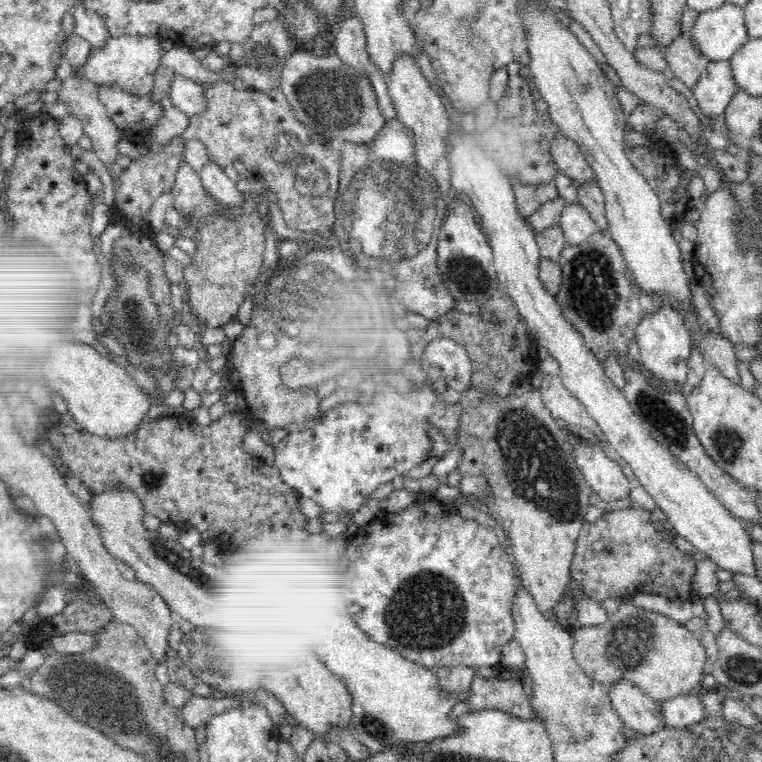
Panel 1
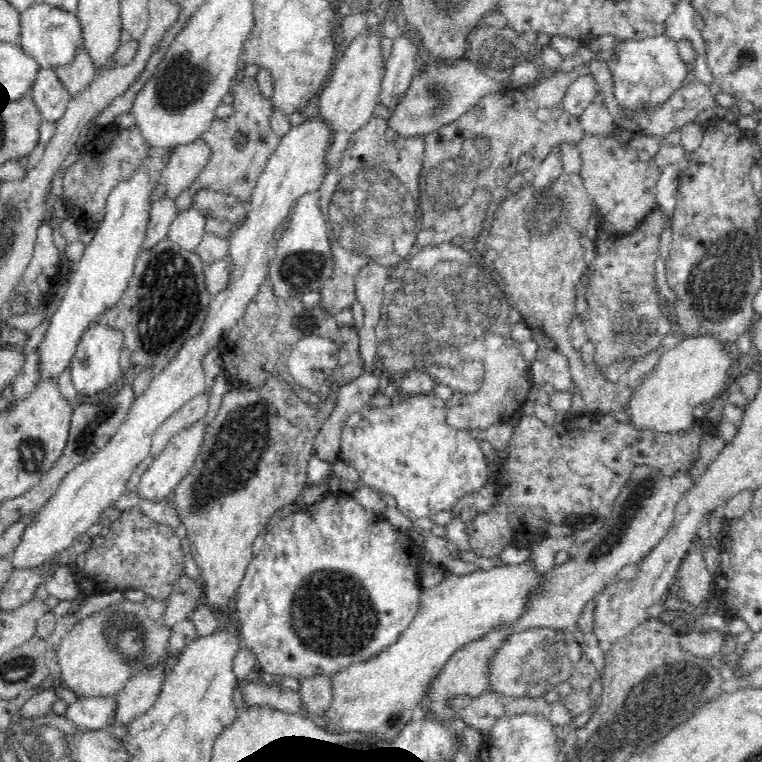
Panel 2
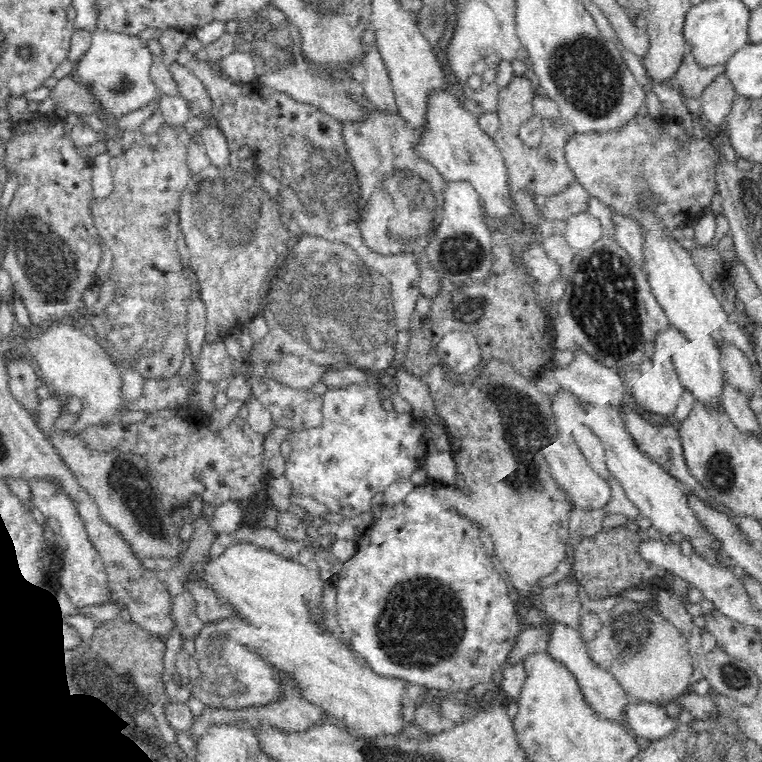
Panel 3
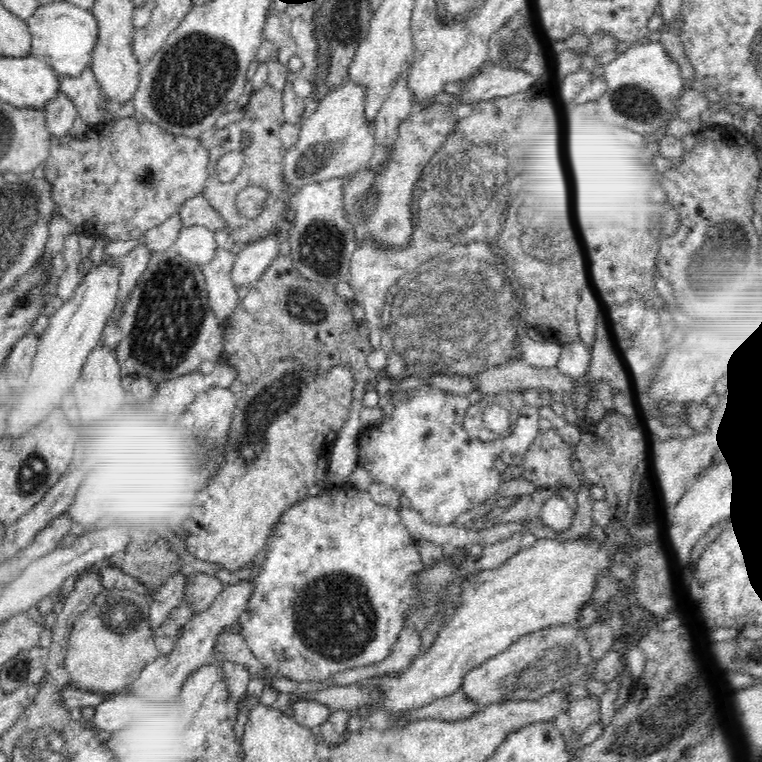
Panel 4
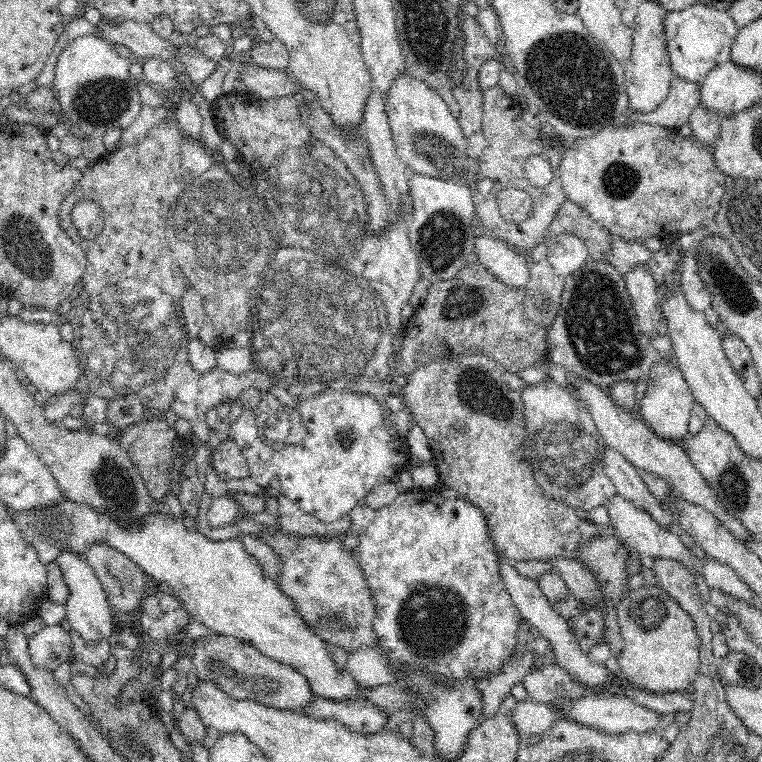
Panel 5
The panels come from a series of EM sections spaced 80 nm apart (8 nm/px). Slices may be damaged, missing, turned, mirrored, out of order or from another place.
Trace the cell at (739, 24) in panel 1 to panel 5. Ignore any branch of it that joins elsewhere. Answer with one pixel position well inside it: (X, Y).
(701, 37)

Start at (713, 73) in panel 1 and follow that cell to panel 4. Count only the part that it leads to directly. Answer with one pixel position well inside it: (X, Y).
(60, 113)

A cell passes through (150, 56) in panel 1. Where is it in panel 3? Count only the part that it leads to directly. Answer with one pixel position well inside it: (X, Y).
(116, 67)

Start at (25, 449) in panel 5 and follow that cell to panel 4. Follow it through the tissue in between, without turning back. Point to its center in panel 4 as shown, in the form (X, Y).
(717, 495)

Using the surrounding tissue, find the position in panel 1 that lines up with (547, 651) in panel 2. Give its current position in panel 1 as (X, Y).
(214, 651)

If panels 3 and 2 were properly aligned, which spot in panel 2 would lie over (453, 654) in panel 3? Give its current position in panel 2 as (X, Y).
(298, 647)

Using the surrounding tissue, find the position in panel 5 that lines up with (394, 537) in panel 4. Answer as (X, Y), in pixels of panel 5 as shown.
(374, 539)

